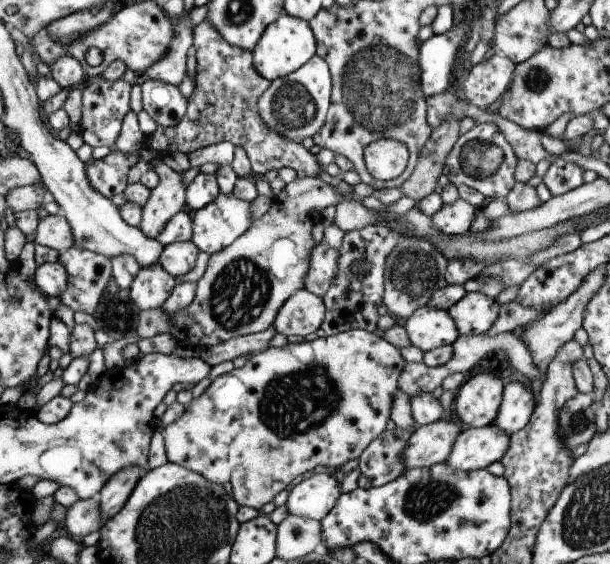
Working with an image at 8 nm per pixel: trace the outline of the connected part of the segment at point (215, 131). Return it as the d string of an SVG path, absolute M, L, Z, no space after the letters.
M205 19L191 32L196 66L194 88L187 99L185 114L172 127L156 126L146 138L145 148L153 150L158 159L162 159L174 151L187 154L212 143L230 141L244 150L253 176L282 167L290 167L296 178L318 176L321 167L315 155L310 154L300 141L279 136L259 116L257 101L260 94L268 89L269 81L254 69L251 52L226 43Z

